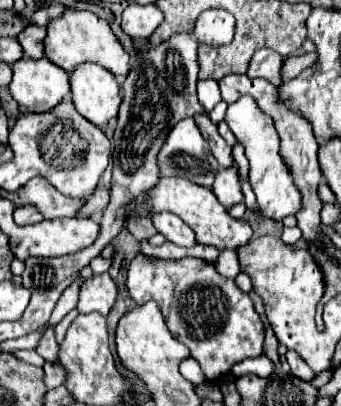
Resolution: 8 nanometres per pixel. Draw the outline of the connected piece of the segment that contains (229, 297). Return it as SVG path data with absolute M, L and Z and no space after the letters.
M138 254L130 262L126 286L136 304L155 300L165 317L170 307L170 318L166 318L166 324L170 332L190 348L190 356L200 364L206 380L216 382L224 378L236 362L262 354L264 326L250 296L242 292L234 280L220 276L214 264L198 258L158 260Z

